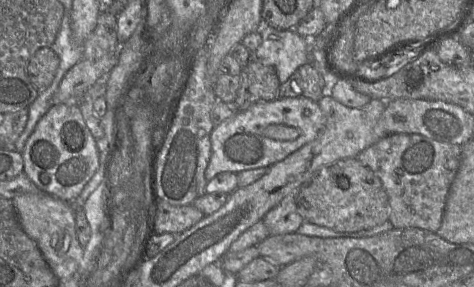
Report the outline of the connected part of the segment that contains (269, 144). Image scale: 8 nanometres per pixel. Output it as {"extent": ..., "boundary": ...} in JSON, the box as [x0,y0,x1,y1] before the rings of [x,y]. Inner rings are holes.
{"extent":[205,97,326,181],"boundary":[[[277,97],[236,110],[230,118],[213,127],[210,135],[211,155],[205,170],[205,179],[208,181],[221,172],[237,174],[249,169],[269,168],[314,140],[325,123],[326,118],[318,103],[304,97]],[[277,124],[300,129],[299,137],[291,141],[278,141],[263,134],[267,126]]]}

